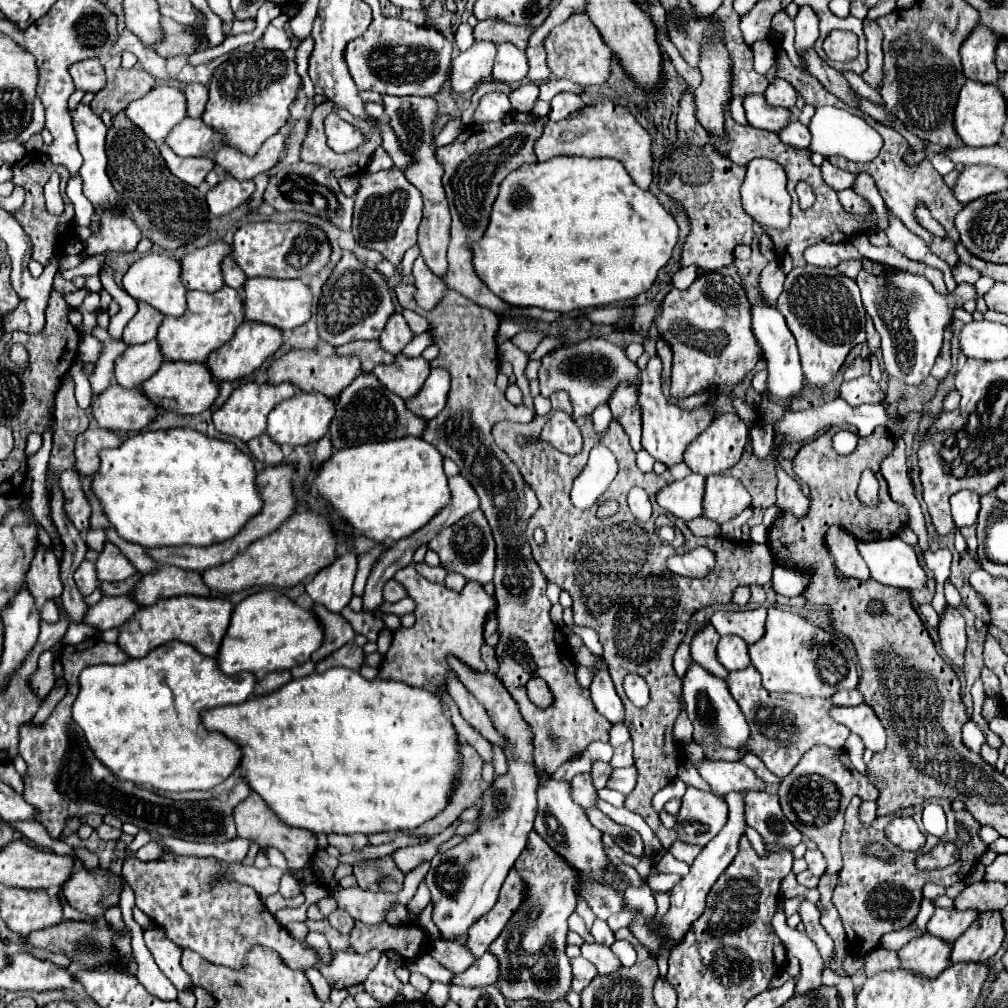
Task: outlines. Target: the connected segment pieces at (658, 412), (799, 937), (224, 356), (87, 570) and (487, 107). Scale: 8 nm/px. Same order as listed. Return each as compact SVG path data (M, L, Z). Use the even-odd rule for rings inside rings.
M652 356L648 366L642 370L642 384L640 384L640 392L638 392L638 404L640 404L640 414L642 414L642 448L648 454L652 454L658 462L662 462L666 466L674 466L674 464L682 462L682 456L684 456L684 450L688 448L688 444L700 432L704 432L704 428L712 422L714 404L708 402L696 410L682 410L682 408L674 406L662 394L660 374L662 374L662 362L658 356ZM654 360L658 360L656 372L654 372L654 364L652 364Z
M782 906L776 908L776 914L772 918L772 928L774 928L776 936L782 940L782 944L786 946L786 952L800 960L802 970L798 976L796 992L808 992L816 986L822 986L820 976L822 976L824 960L818 952L818 946L806 936L806 932L798 932L794 928L788 928Z
M242 322L234 336L220 346L220 350L214 350L212 354L208 354L206 366L210 370L210 374L224 382L224 380L238 380L244 376L250 376L256 368L260 368L264 364L266 358L270 358L278 348L282 346L282 332L280 330L272 330L272 326L260 326L256 322Z
M84 560L84 562L78 566L78 570L76 570L76 574L74 574L74 580L76 580L82 596L92 594L92 592L96 590L96 586L98 586L98 576L96 576L96 566L94 566L94 562Z
M490 92L484 94L478 108L474 110L474 122L476 124L484 124L484 122L496 122L500 118L504 118L504 114L508 114L512 110L508 94L504 92Z

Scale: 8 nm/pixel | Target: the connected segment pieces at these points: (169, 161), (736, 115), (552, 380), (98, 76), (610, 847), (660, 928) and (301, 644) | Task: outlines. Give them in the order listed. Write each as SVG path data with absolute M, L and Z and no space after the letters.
M160 146L160 154L168 166L168 170L180 178L182 182L190 186L200 186L206 180L206 174L214 168L214 162L210 158L182 158L168 150L168 146Z
M734 96L730 102L730 114L738 124L746 124L746 116L744 116L744 108L742 108L742 98Z
M590 336L578 344L572 346L560 346L552 352L548 352L542 360L542 366L538 370L540 390L544 398L550 398L558 390L566 390L570 396L570 402L574 406L574 416L592 416L592 412L600 404L608 404L616 388L624 382L638 386L640 384L640 370L636 362L630 362L626 356L626 350L618 344L606 342L604 338Z
M90 58L84 62L76 62L68 68L74 86L84 90L84 92L100 92L106 86L106 76L104 76L104 68L100 64L98 58Z
M604 834L604 848L608 850L608 858L610 858L610 862L612 862L612 864L620 864L620 862L636 864L636 856L632 856L632 854L624 852L624 850L614 842L614 838L612 838L612 836L608 836L608 834Z
M732 792L732 794L726 796L726 802L728 802L728 808L730 808L730 816L728 816L726 826L720 830L720 834L718 834L716 838L712 838L712 842L708 842L708 844L704 846L704 850L700 852L700 856L692 862L690 872L672 888L672 902L670 902L668 912L662 916L662 920L660 920L660 922L656 922L656 920L646 920L646 922L638 924L638 914L636 914L634 922L628 926L628 930L636 936L636 940L638 940L648 952L652 952L654 956L658 956L658 952L660 952L662 948L672 950L676 944L682 942L682 938L684 938L684 934L690 930L692 922L702 916L702 912L704 912L704 908L706 908L706 896L708 896L712 884L716 882L716 878L728 868L728 864L730 864L732 858L736 856L740 834L744 834L744 828L746 828L742 794Z
M262 590L250 594L234 606L230 626L216 654L216 662L226 676L234 676L238 672L264 676L268 672L290 670L304 664L310 660L312 652L320 648L322 638L324 630L320 630L320 624L310 610L300 608L294 600L276 590Z

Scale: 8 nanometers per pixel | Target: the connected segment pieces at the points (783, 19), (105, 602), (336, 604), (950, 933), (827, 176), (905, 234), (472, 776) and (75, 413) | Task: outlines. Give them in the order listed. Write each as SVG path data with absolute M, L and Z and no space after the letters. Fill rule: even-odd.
M783 10L773 16L772 29L783 33L783 37L787 38L787 44L782 44L781 47L786 50L788 57L794 66L800 69L800 60L798 58L798 54L796 54L796 51L794 50L795 27L793 19L790 18Z
M128 596L102 598L96 606L88 608L82 622L104 632L110 628L120 628L134 612L136 612L136 606L132 606L132 602L128 602Z
M342 554L306 584L306 592L310 594L314 604L322 604L330 612L340 612L354 596L352 584L356 568L356 554Z
M936 908L934 916L930 918L930 922L926 924L926 934L936 936L940 940L944 940L946 944L956 942L956 938L960 934L964 934L964 930L978 918L978 914L972 914L972 910L944 910L944 908Z
M828 160L822 164L822 174L824 174L824 180L826 180L826 182L832 182L830 186L832 186L834 190L852 188L852 184L854 184L854 180L856 180L856 174L854 174L854 172L836 168L836 166L832 166Z
M888 216L888 220L890 220L890 228L888 228L886 234L890 238L890 246L896 248L898 252L902 252L904 256L908 256L910 260L918 260L918 262L924 262L924 264L928 264L932 268L942 270L944 282L946 282L946 286L950 290L950 284L956 284L956 282L952 282L950 266L944 260L940 260L936 254L932 254L930 248L926 246L926 242L922 238L918 238L916 234L912 234L898 218Z
M460 742L460 760L462 760L462 772L446 808L440 814L436 814L432 820L424 822L420 828L406 830L406 834L418 836L418 838L422 836L434 838L436 834L444 832L446 826L450 826L466 808L474 806L482 798L482 792L484 792L480 786L482 766L484 766L482 756L470 744Z
M64 376L64 384L56 394L56 414L54 414L54 448L50 456L50 466L56 470L72 468L72 450L76 436L88 428L90 420L86 410L76 404L72 376Z

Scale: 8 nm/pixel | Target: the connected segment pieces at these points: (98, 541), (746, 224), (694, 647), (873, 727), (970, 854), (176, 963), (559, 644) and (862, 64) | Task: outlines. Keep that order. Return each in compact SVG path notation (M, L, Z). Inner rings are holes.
M88 530L84 538L86 538L86 544L90 550L100 552L104 548L104 542L106 542L106 532L104 530Z
M686 92L680 100L676 128L676 140L666 146L664 158L660 160L658 188L678 202L690 220L690 234L682 246L680 266L686 268L696 264L706 270L716 270L728 266L734 260L734 248L738 244L750 244L754 236L754 220L744 212L740 200L740 186L744 182L746 168L732 164L730 158L722 156L714 148L708 132L704 132L696 122L690 92ZM684 176L710 176L710 180L704 184L686 184Z
M704 624L692 638L690 642L690 652L692 652L692 660L700 662L700 666L704 666L710 674L716 674L720 678L726 680L728 670L724 670L724 666L720 666L720 662L716 660L716 644L718 644L720 636L716 634L712 624Z
M860 704L860 706L854 706L854 708L838 708L838 706L832 706L828 710L828 714L844 724L852 734L860 736L864 746L872 752L878 752L878 750L884 750L884 744L886 744L886 732L880 724L880 720L876 718L874 710L868 706L868 704Z
M852 798L848 810L846 810L846 826L844 826L844 838L842 838L842 856L844 856L844 866L838 872L838 886L834 888L834 896L832 896L832 904L836 906L842 926L846 930L846 940L848 940L848 950L852 956L866 956L872 950L876 950L880 946L880 938L886 932L892 930L902 930L904 926L908 926L920 910L920 900L922 900L922 886L926 882L944 882L944 886L952 886L958 882L958 878L964 878L964 874L968 874L970 866L974 862L978 862L978 858L984 854L986 844L978 838L978 822L972 818L972 814L968 814L966 810L962 812L954 812L950 802L944 798L938 798L936 802L940 802L940 806L946 812L948 818L948 832L944 834L944 838L936 838L926 834L926 846L922 846L918 852L904 852L900 848L896 848L884 834L886 824L890 822L890 816L884 818L876 818L872 828L862 828L862 822L858 820L858 808L860 808L860 798ZM958 824L964 824L970 830L970 842L966 846L960 848L960 860L952 866L946 866L944 870L932 870L932 872L922 872L914 866L914 858L920 854L930 852L936 844L942 842L954 842L958 832ZM870 842L882 842L886 844L892 852L894 852L894 862L882 862L876 858L868 858L866 854L862 854L864 846Z
M156 928L144 930L144 940L146 940L146 946L152 952L158 968L172 980L172 984L178 988L178 992L186 992L186 990L192 992L194 984L180 966L182 950L178 946L172 946L172 942L168 942L168 938L164 938L164 930L156 930Z
M448 290L448 298L440 302L436 310L422 312L430 322L432 344L440 348L436 360L430 362L432 368L446 368L452 376L452 388L444 410L428 422L424 440L430 442L442 456L452 458L460 474L472 484L480 498L480 508L484 510L488 524L496 540L496 574L494 574L494 596L498 600L498 644L496 658L500 662L498 678L516 700L524 722L532 730L534 740L534 764L536 768L554 774L560 764L582 754L590 742L608 742L608 726L612 726L604 716L600 716L592 704L588 690L580 688L576 682L576 666L566 636L552 624L550 608L552 602L546 596L546 578L536 566L530 544L524 534L528 518L536 512L538 500L532 488L520 478L516 464L500 450L492 438L492 426L500 420L530 422L534 418L534 408L512 406L504 392L496 388L498 374L498 346L496 334L500 322L492 318L492 312L472 300L464 298L456 290ZM530 678L542 678L554 702L546 710L536 708L528 694L526 682Z
M862 52L862 56L858 56L856 60L852 60L852 62L848 62L848 64L834 64L832 60L828 62L828 66L834 66L838 72L844 72L844 70L852 70L852 72L856 72L856 74L862 74L864 70L866 70L866 52Z

